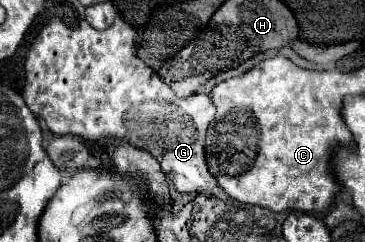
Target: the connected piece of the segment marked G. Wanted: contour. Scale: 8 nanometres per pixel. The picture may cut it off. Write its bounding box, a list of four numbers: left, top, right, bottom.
[24,17,216,195]

